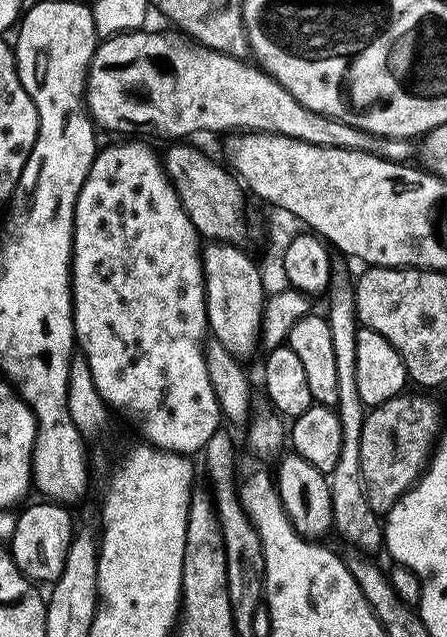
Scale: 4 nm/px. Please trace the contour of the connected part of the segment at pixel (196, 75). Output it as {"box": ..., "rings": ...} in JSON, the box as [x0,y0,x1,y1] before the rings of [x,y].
{"box":[84,30,412,163],"rings":[[[147,30],[128,31],[122,35],[104,38],[96,46],[91,62],[87,64],[84,103],[87,105],[87,114],[102,130],[104,127],[107,131],[156,131],[159,135],[175,135],[171,137],[191,137],[187,135],[193,134],[194,131],[260,131],[270,135],[293,137],[309,145],[369,151],[395,163],[410,160],[412,140],[383,139],[379,135],[370,135],[369,132],[357,129],[345,121],[322,115],[301,105],[301,101],[297,101],[293,93],[289,93],[266,71],[250,62],[229,57],[220,51],[209,51],[206,47],[178,47],[177,44],[170,43],[165,36],[154,35]]]}

